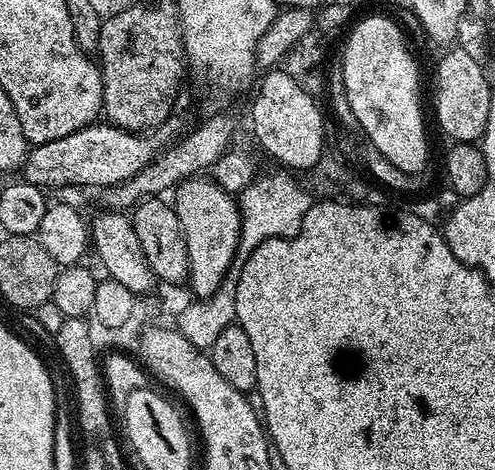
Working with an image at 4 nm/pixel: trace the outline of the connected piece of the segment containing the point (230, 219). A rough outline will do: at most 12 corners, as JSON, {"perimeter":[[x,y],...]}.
{"perimeter":[[211,178],[183,180],[172,207],[188,285],[216,294],[238,256],[239,201]]}

